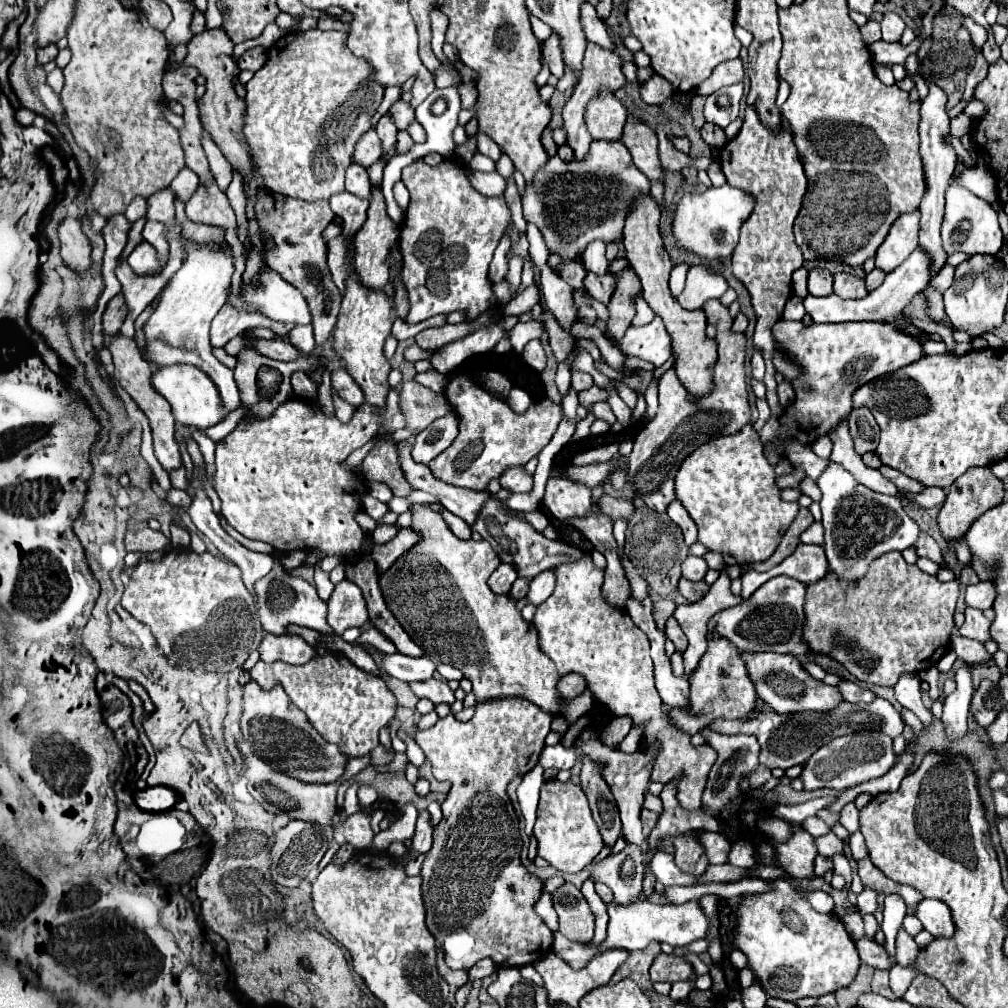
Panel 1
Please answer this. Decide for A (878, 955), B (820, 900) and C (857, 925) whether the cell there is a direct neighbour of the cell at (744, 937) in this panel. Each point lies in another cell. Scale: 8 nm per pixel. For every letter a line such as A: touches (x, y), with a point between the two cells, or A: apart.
A: touches (857, 952)
B: touches (814, 908)
C: touches (846, 930)

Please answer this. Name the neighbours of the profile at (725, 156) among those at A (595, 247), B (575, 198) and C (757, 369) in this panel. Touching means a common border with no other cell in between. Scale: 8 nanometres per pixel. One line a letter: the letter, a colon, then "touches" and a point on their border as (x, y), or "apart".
A: apart
B: apart
C: touches (764, 362)

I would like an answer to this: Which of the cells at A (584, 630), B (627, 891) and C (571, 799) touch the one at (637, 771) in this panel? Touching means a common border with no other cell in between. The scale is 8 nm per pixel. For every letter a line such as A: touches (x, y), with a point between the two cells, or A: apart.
A: touches (651, 765)
B: touches (635, 845)
C: apart

